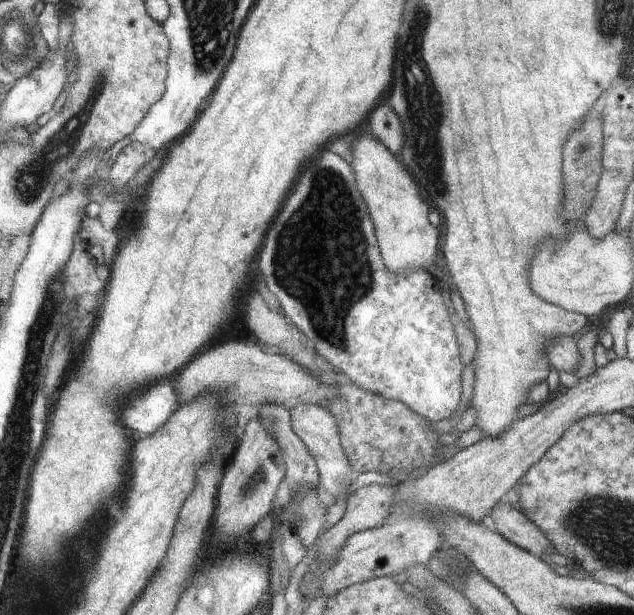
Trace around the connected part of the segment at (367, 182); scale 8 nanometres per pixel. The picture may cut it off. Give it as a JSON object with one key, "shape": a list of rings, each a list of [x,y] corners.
{"shape":[[[362,134],[356,138],[349,138],[352,143],[352,172],[358,184],[358,190],[366,202],[366,208],[378,242],[379,252],[385,264],[394,274],[404,270],[424,270],[434,272],[435,260],[438,254],[438,230],[428,220],[428,206],[420,200],[416,184],[406,168],[370,134]]]}

